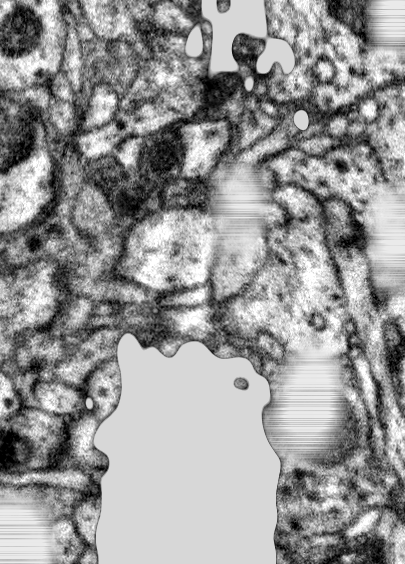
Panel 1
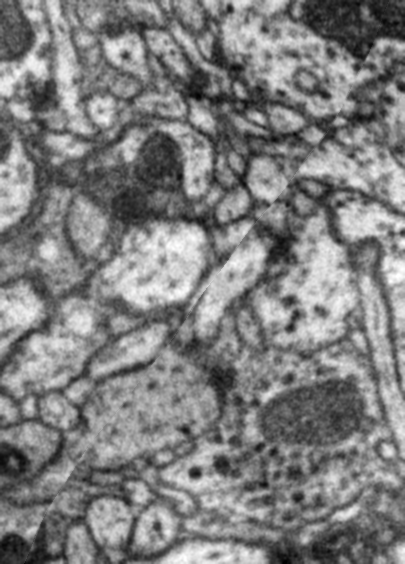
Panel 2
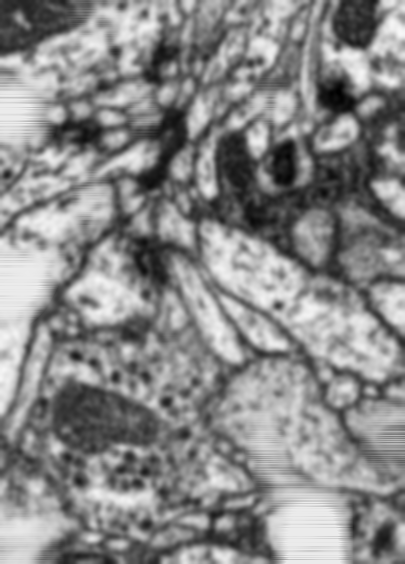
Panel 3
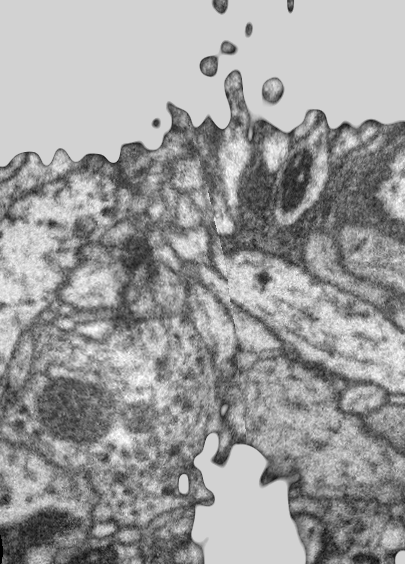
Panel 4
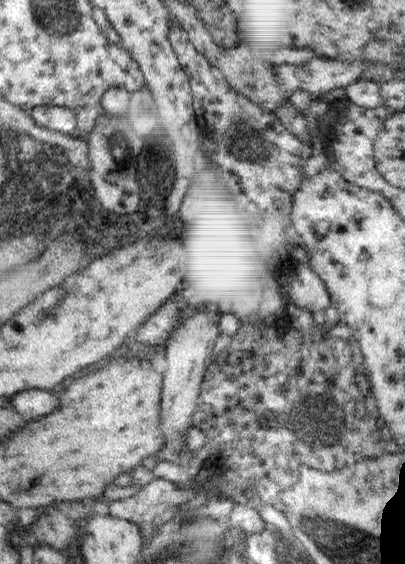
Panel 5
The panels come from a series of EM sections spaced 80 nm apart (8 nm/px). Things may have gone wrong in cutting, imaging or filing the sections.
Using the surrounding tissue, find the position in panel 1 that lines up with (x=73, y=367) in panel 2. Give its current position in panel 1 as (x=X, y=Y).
(x=67, y=352)

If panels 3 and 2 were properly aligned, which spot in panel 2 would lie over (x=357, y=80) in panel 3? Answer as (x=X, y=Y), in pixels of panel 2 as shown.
(x=16, y=92)

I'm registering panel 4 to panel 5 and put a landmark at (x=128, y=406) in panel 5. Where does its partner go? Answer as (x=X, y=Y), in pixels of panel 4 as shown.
(x=276, y=405)

